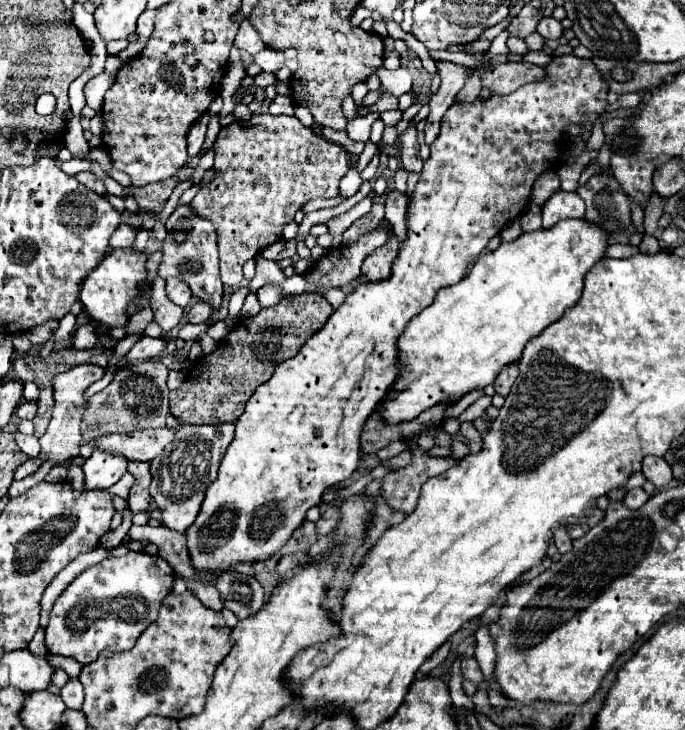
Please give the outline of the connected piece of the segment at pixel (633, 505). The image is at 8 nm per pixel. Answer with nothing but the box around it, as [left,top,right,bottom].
[623,489,649,509]

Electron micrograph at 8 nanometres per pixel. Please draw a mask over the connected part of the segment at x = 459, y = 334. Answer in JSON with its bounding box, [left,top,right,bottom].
[383,219,609,423]

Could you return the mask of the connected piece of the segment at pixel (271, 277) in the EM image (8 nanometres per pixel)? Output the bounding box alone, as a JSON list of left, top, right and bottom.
[249,257,287,291]

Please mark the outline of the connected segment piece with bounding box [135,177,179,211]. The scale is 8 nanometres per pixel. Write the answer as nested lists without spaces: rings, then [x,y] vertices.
[[[169,177],[169,179],[163,179],[159,183],[151,183],[143,189],[139,189],[135,193],[135,199],[137,199],[141,209],[157,211],[171,197],[171,193],[177,185],[179,185],[179,177]]]

